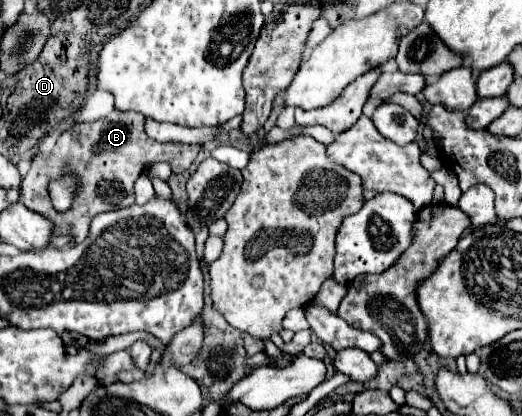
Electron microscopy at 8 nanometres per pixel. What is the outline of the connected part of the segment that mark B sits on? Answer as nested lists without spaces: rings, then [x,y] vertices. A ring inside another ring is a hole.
[[[114,110],[102,120],[74,124],[74,128],[66,130],[58,138],[48,158],[36,156],[32,160],[32,168],[22,180],[24,206],[52,220],[56,236],[72,234],[76,242],[82,242],[84,238],[88,238],[88,228],[96,214],[128,208],[134,204],[134,182],[150,164],[168,162],[174,174],[188,170],[198,156],[198,146],[188,146],[178,142],[158,144],[146,134],[144,124],[146,118],[132,110],[128,112]],[[66,174],[80,180],[80,190],[76,192],[72,206],[64,212],[58,212],[54,210],[52,200],[48,198],[48,182],[62,178]]]

